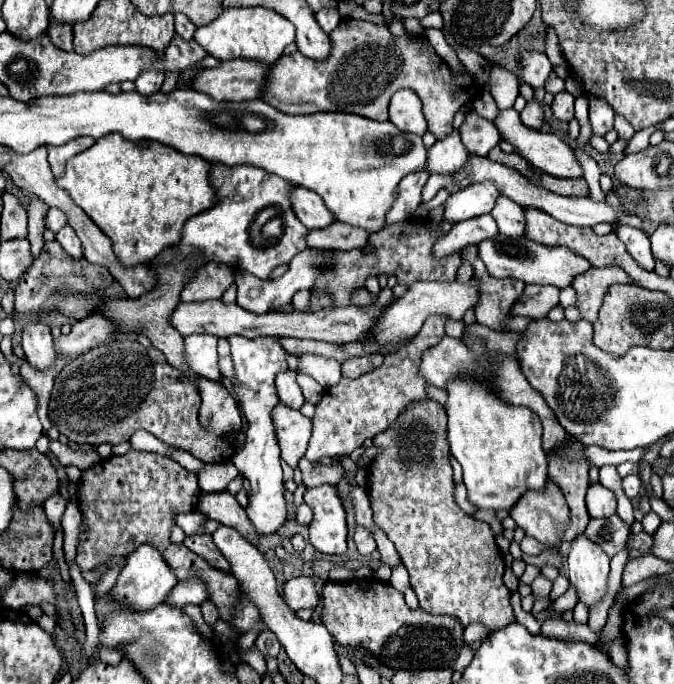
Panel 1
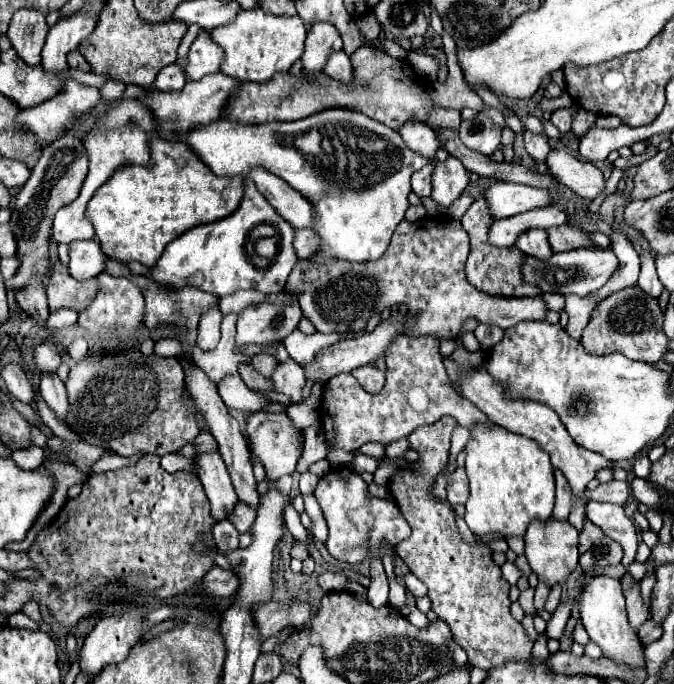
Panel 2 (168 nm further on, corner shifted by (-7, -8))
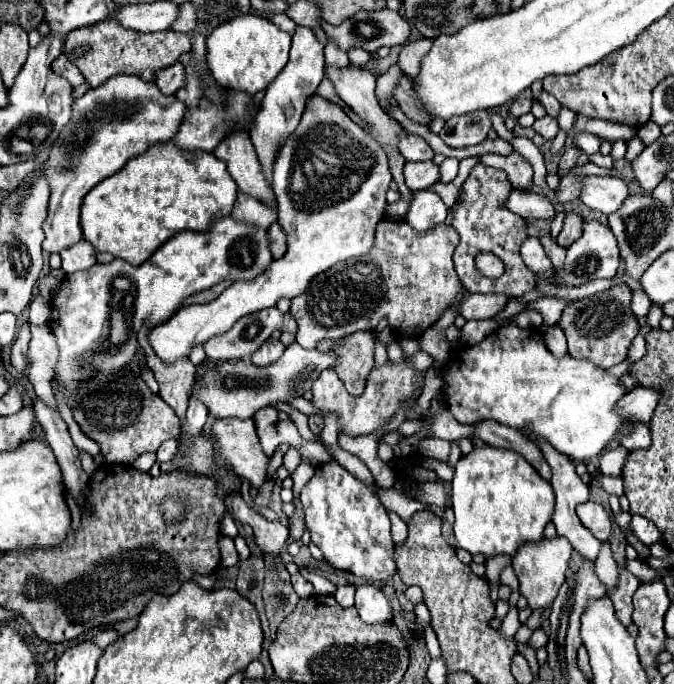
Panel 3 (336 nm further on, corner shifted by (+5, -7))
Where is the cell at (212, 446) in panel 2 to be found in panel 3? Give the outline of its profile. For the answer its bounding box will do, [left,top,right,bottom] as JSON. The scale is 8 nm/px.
[156,440,178,462]

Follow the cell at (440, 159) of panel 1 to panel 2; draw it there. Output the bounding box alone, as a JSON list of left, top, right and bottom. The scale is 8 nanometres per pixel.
[432,155,470,213]

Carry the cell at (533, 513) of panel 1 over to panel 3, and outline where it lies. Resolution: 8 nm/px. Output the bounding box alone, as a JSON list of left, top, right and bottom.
[512,538,572,610]

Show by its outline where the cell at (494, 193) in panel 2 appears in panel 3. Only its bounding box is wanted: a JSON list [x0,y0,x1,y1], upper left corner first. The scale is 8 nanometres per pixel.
[506,190,556,222]

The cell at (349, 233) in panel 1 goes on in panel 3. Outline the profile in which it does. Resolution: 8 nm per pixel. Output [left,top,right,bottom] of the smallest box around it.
[268,224,286,258]

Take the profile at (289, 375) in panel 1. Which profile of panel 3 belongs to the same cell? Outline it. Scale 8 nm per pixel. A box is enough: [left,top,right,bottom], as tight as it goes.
[252,338,286,366]

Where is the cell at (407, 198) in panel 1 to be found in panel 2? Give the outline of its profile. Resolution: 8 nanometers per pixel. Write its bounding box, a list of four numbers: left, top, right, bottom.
[412,163,434,197]

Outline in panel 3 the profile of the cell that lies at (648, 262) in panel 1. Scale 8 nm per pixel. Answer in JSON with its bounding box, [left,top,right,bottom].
[632,292,650,318]

